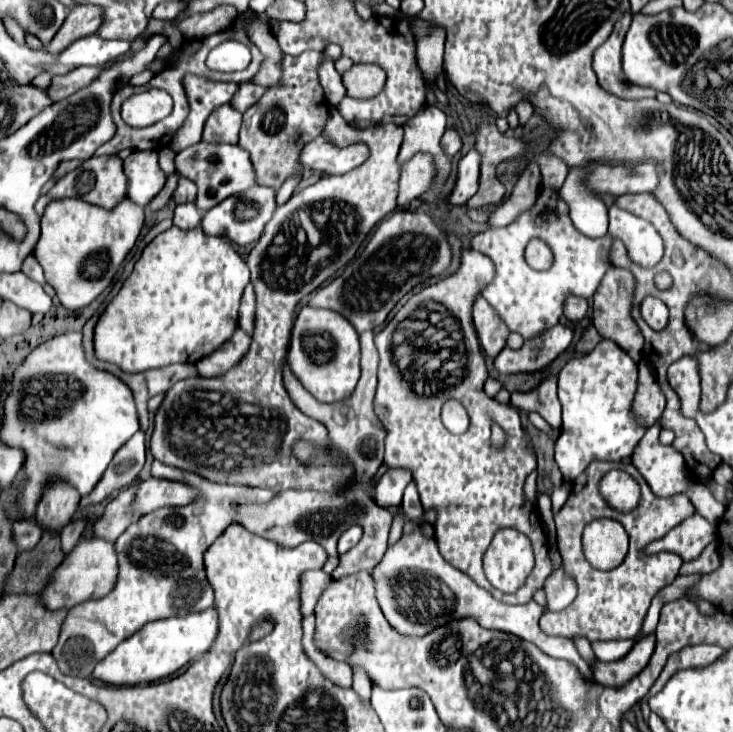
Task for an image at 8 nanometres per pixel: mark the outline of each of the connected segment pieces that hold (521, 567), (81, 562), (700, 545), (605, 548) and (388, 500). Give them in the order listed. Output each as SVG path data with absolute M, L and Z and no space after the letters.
M502 528L484 554L484 572L490 584L510 592L510 584L524 586L534 568L534 552L528 536L518 530Z
M86 536L76 544L76 548L72 548L60 568L56 568L56 572L52 574L52 582L46 586L46 590L42 590L42 604L46 604L48 608L72 608L84 600L106 596L116 586L116 580L118 560L114 542L98 536Z
M694 512L682 524L672 528L664 538L656 540L656 548L676 552L684 562L688 562L698 558L712 540L716 540L716 528L704 520L704 516Z
M610 518L594 520L584 528L584 556L598 570L616 568L628 552L628 534L624 526Z
M388 468L376 486L374 500L380 508L398 508L402 504L404 488L410 484L412 474L402 468Z

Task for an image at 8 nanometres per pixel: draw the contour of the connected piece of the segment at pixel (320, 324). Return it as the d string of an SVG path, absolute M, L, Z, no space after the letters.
M304 306L292 328L288 368L318 402L348 398L360 378L360 342L356 328L334 310Z

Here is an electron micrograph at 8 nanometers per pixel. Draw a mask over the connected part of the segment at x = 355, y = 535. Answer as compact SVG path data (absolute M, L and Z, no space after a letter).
M350 526L338 540L338 554L346 554L348 548L356 546L362 538L362 528L360 526Z

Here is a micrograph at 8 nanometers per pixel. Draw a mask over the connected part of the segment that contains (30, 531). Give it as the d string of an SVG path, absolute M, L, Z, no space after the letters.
M14 520L14 540L20 550L32 550L42 538L42 526L36 520Z

